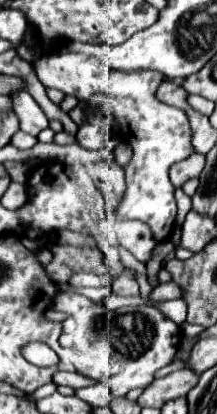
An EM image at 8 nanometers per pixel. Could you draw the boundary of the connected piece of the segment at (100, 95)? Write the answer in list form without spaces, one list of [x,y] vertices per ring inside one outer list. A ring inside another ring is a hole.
[[[48,53],[36,59],[32,65],[44,87],[58,89],[64,95],[74,95],[88,105],[106,109],[106,113],[118,121],[120,131],[130,133],[128,143],[132,145],[134,153],[130,163],[124,167],[126,193],[120,201],[118,215],[122,219],[136,219],[146,223],[154,231],[156,241],[168,239],[174,229],[178,211],[174,187],[168,179],[168,169],[172,163],[184,161],[196,151],[192,145],[192,127],[186,111],[170,107],[154,97],[156,87],[162,81],[162,77],[156,75],[162,73],[150,69],[138,69],[138,73],[122,73],[120,69],[110,69],[84,53]]]

